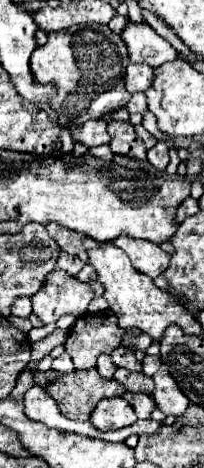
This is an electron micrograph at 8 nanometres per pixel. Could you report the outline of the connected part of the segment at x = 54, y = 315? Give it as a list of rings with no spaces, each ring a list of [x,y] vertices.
[[[53,270],[45,276],[41,290],[31,298],[33,314],[43,322],[57,322],[63,314],[73,314],[75,318],[87,312],[89,302],[95,298],[89,284],[79,282],[67,272]]]

